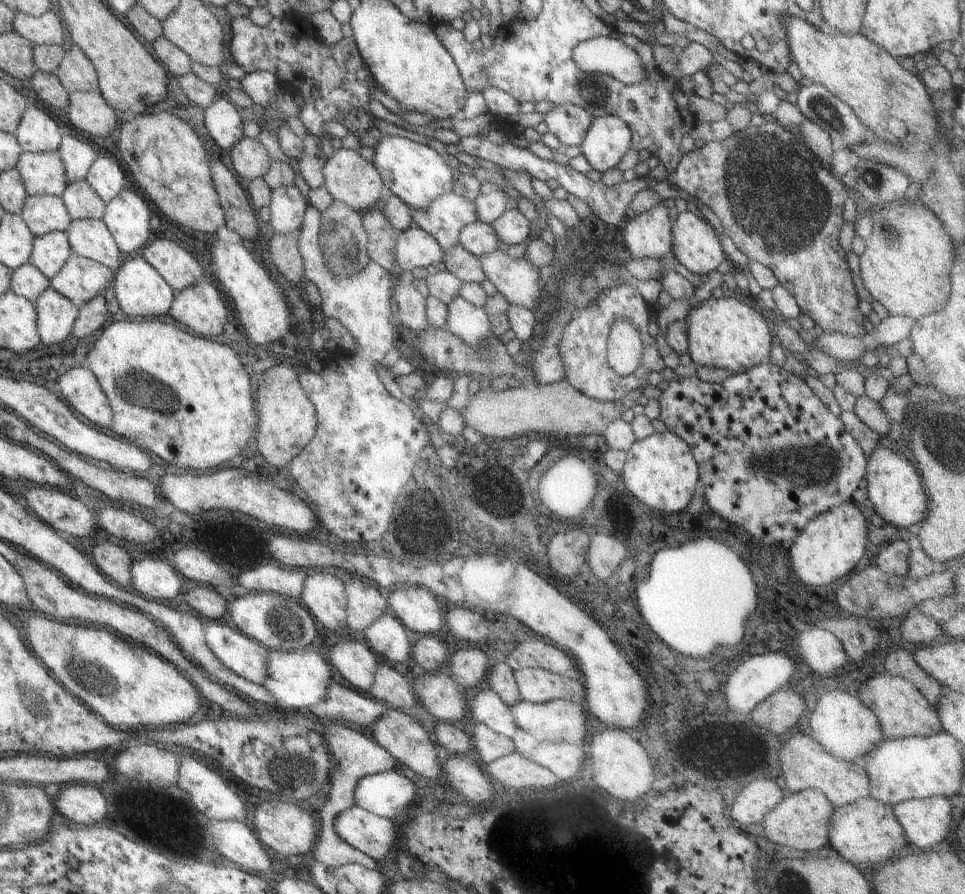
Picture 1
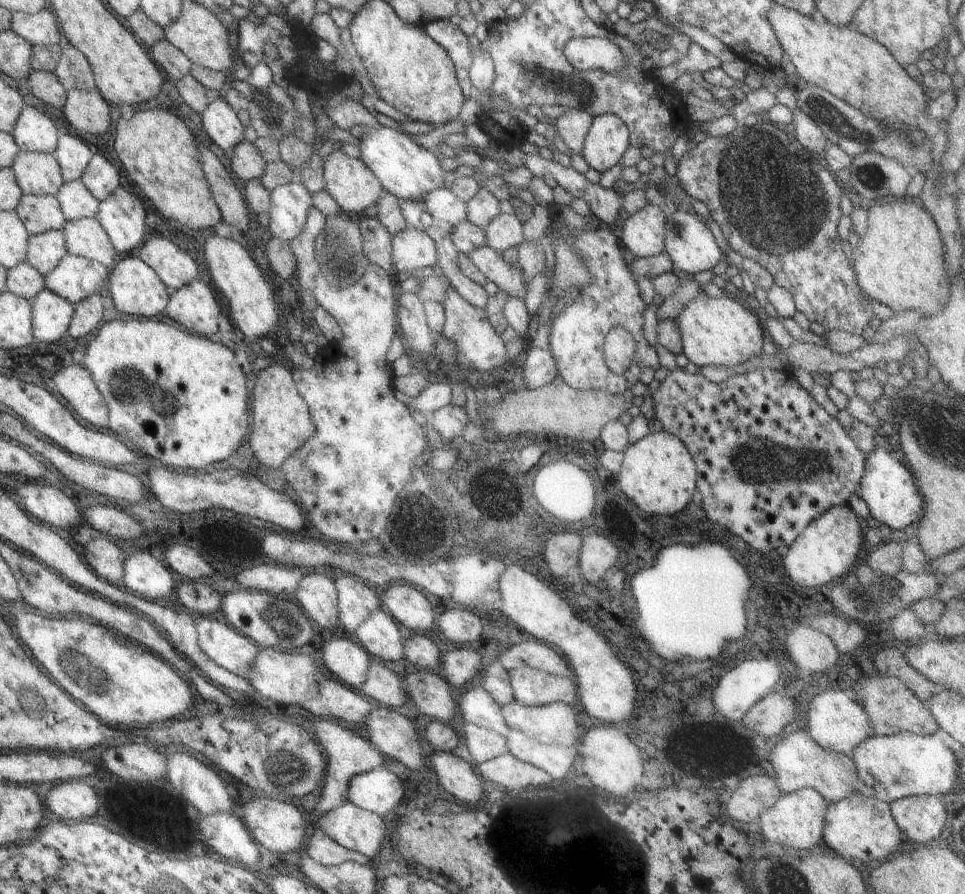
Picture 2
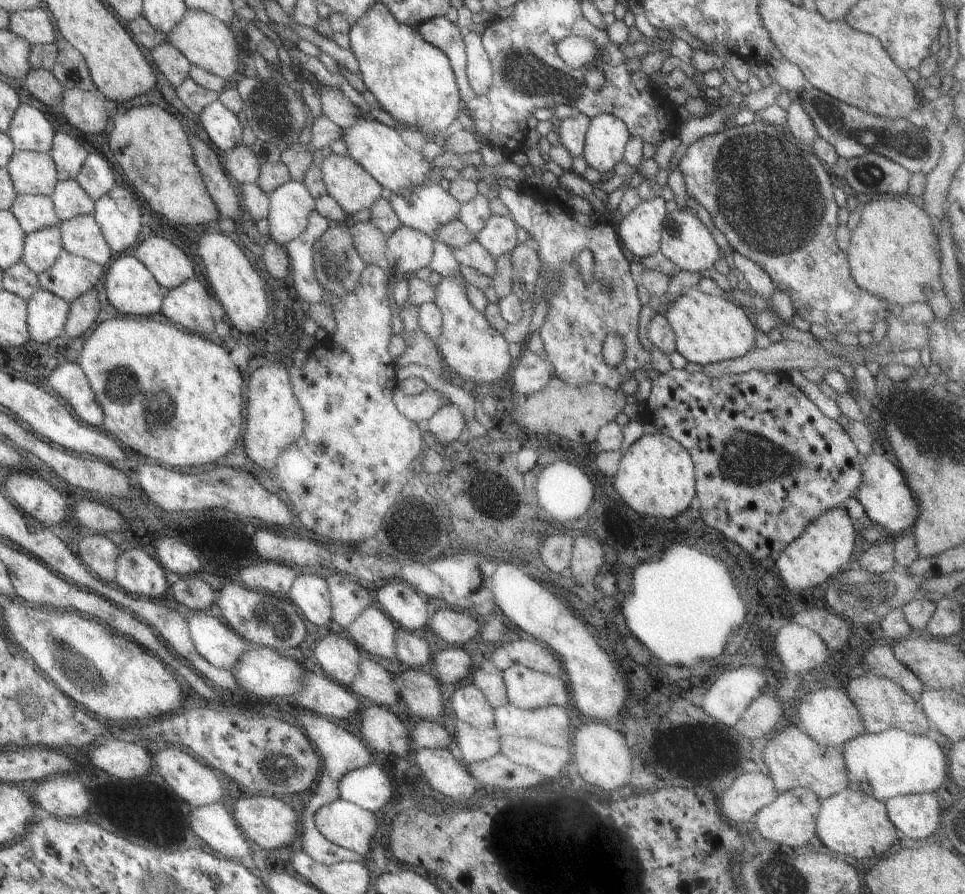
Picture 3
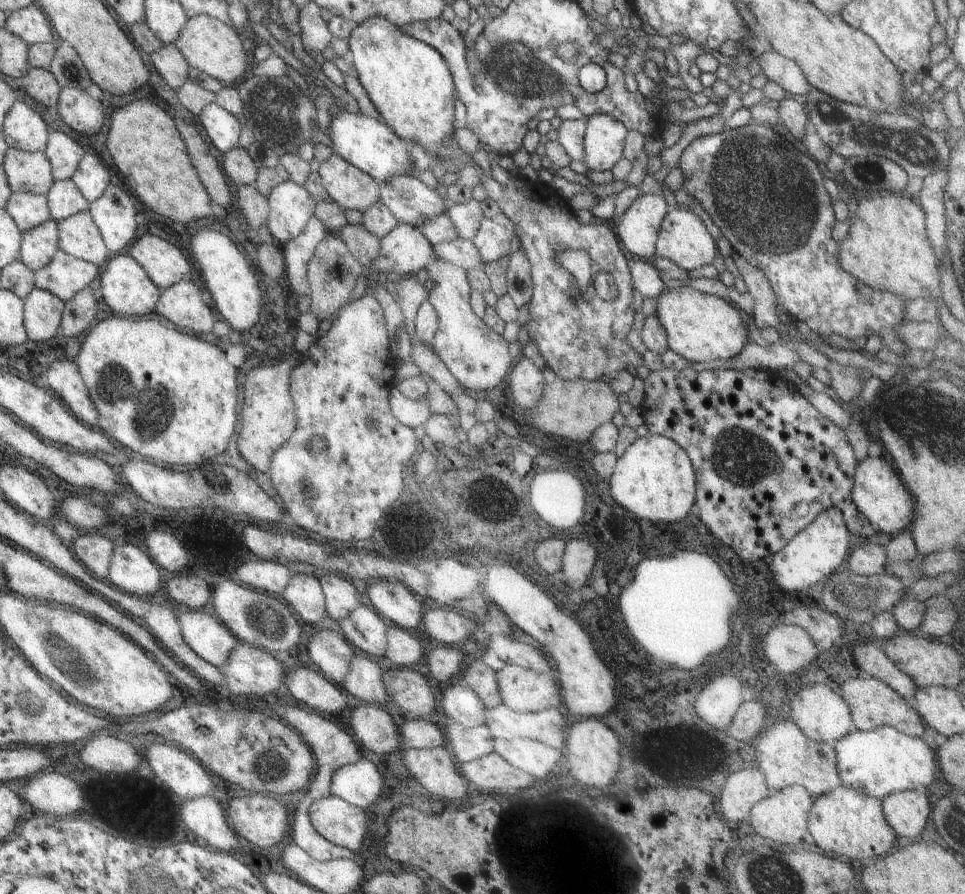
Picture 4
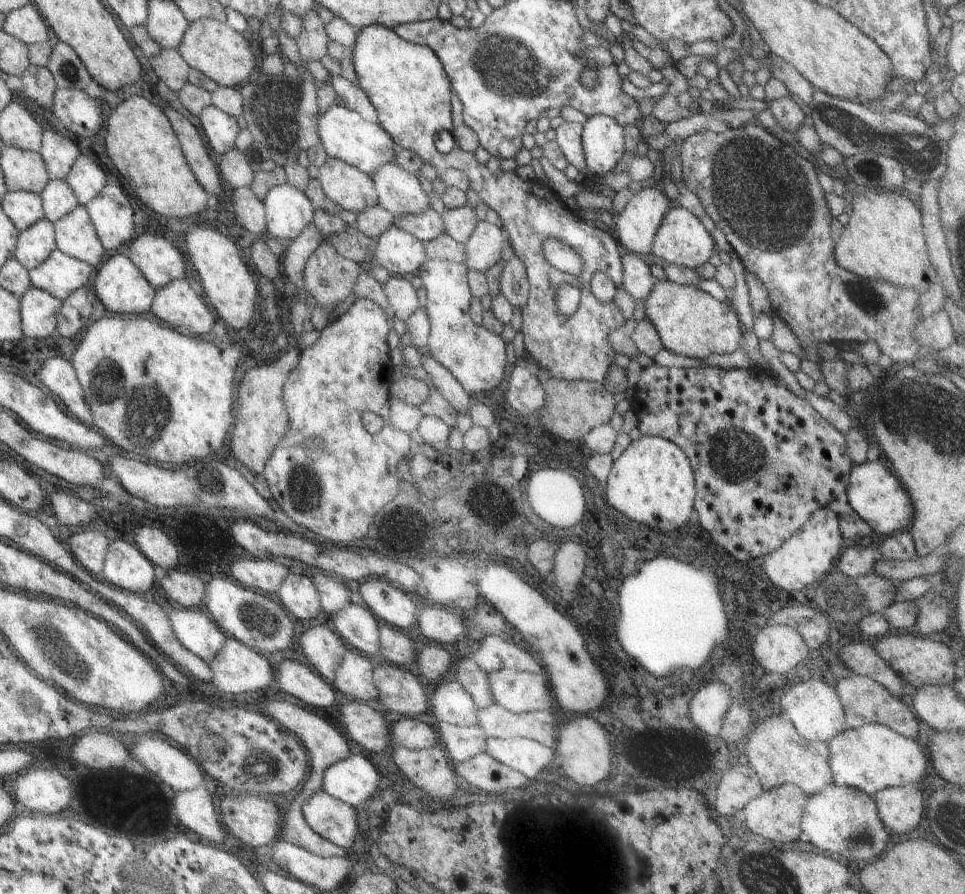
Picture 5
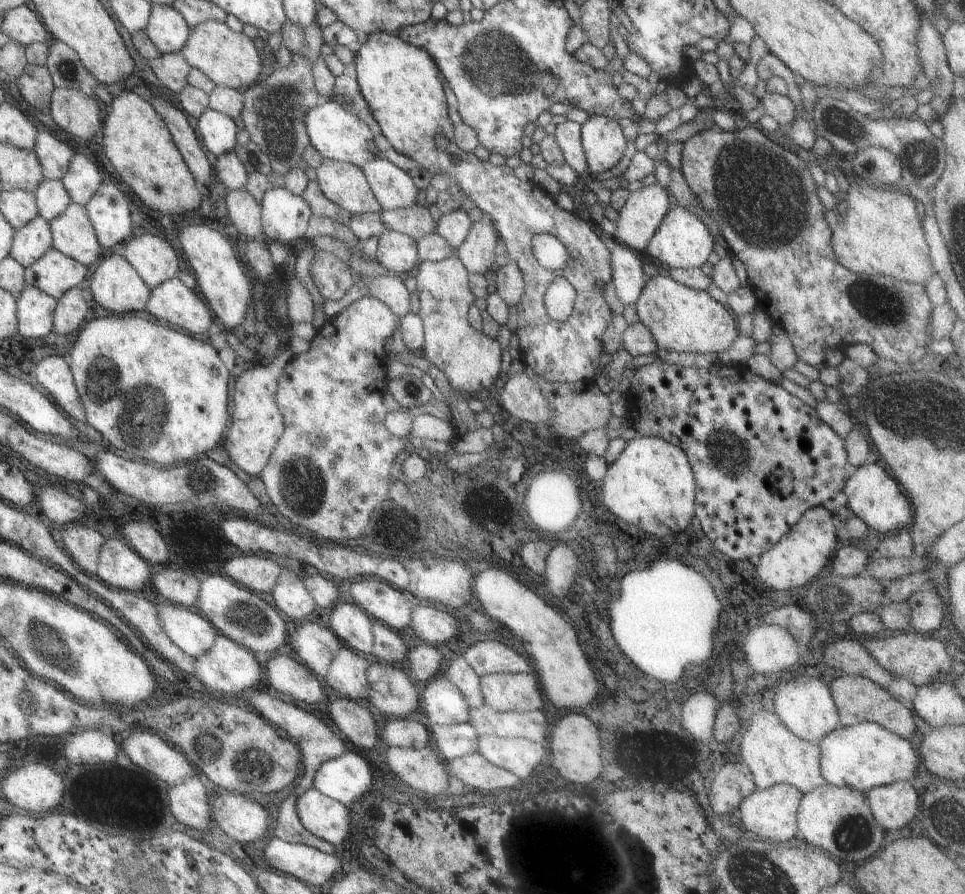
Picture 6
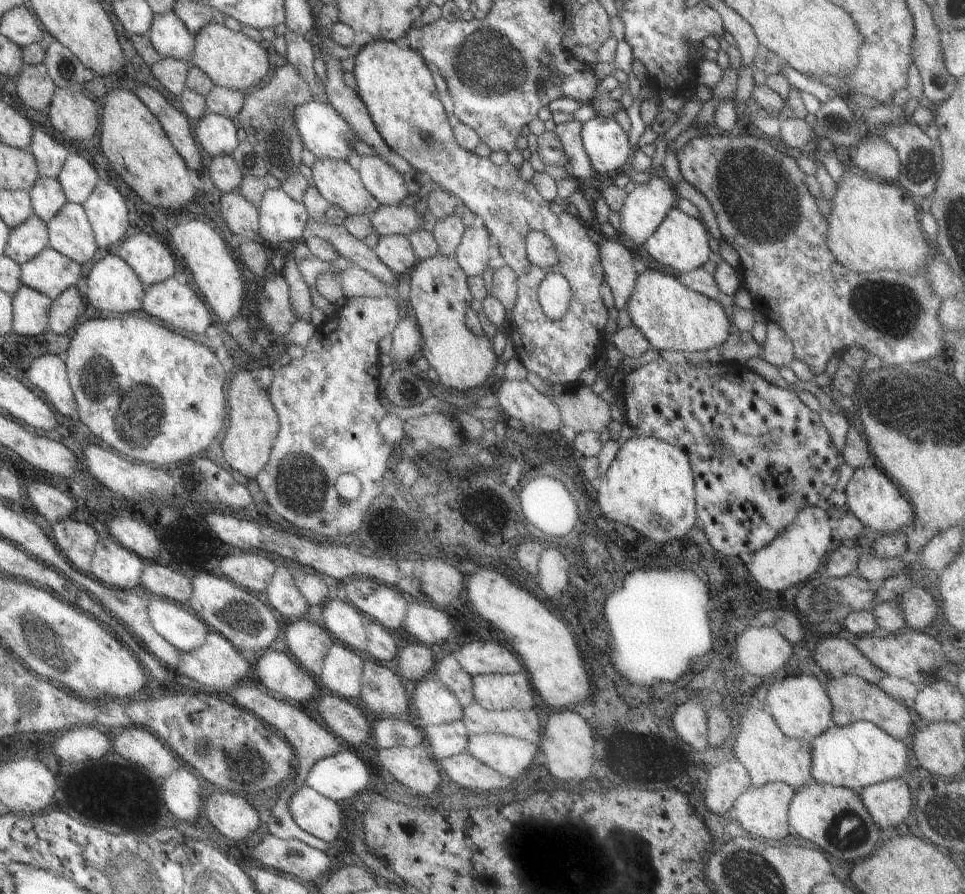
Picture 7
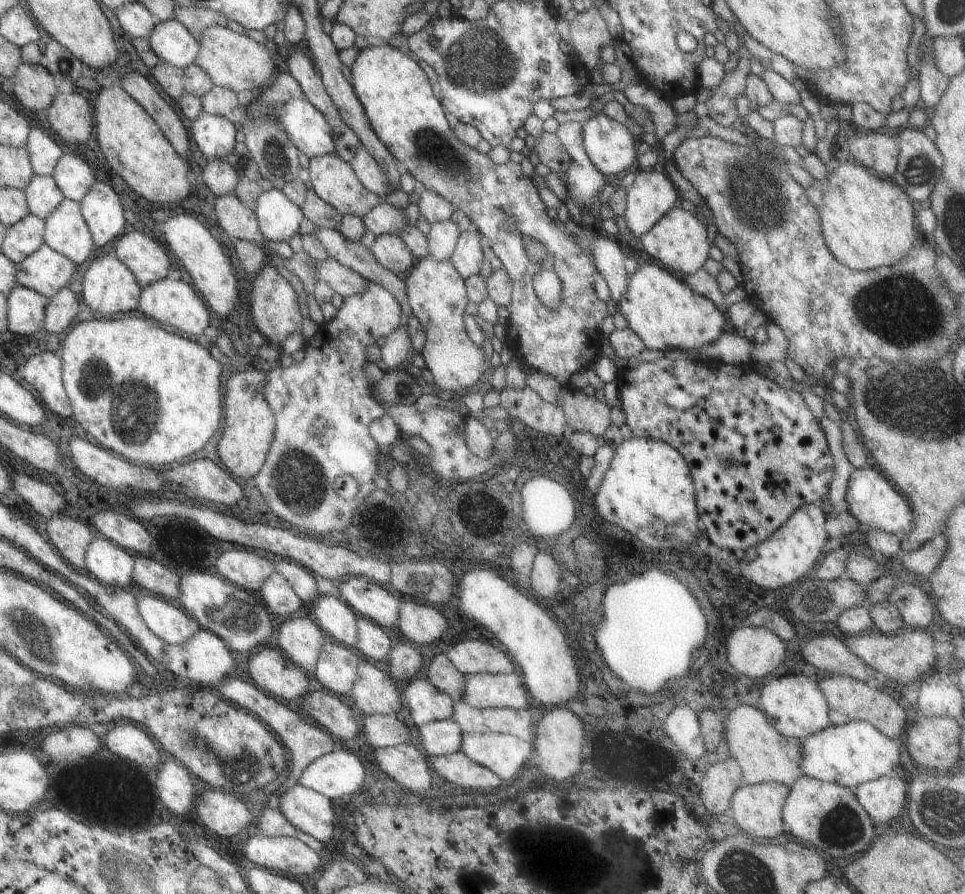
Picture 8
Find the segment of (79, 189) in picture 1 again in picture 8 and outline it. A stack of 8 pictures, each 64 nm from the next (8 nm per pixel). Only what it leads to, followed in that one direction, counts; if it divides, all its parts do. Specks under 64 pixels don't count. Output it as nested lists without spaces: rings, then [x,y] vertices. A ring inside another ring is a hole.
[[[33,175],[22,191],[29,212],[39,220],[44,220],[64,198],[49,175]]]

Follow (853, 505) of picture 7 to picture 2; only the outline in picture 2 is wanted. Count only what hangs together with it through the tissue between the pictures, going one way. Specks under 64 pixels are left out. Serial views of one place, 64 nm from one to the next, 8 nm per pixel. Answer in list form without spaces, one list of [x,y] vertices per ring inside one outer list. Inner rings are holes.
[[[876,446],[866,455],[863,476],[857,486],[857,494],[867,505],[870,522],[875,525],[885,524],[891,530],[899,530],[922,517],[924,502],[914,476],[903,463],[889,456],[888,448]]]

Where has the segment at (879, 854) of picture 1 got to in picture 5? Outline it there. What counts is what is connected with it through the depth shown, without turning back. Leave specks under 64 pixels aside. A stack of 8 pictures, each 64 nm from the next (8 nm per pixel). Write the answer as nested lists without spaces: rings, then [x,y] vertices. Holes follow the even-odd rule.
[[[835,784],[823,788],[815,796],[807,798],[799,826],[807,834],[809,842],[819,850],[834,854],[838,860],[863,862],[879,856],[889,840],[890,830],[883,826],[877,816],[872,796],[853,787]]]

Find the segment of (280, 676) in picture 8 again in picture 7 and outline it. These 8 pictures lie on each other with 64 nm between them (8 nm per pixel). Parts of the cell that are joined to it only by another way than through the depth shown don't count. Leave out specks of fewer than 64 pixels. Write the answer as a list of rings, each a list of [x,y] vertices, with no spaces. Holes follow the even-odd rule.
[[[269,648],[260,653],[261,658],[255,660],[255,676],[265,690],[277,692],[287,700],[301,702],[315,696],[317,690],[322,690],[315,676],[301,670],[289,656],[281,651]]]

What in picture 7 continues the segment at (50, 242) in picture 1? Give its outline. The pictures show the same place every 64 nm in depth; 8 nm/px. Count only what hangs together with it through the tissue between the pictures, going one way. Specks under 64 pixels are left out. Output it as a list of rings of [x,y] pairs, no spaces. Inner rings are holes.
[[[31,215],[10,229],[4,255],[20,265],[38,255],[47,246],[46,222],[37,215]]]

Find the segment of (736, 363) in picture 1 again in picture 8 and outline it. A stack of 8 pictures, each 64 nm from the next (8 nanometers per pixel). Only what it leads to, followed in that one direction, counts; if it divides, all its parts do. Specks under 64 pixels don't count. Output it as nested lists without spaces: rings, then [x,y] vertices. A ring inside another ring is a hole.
[[[641,264],[629,275],[625,292],[616,310],[646,348],[665,353],[672,349],[688,351],[713,343],[729,327],[725,316],[708,298],[695,294],[684,282],[653,264]]]

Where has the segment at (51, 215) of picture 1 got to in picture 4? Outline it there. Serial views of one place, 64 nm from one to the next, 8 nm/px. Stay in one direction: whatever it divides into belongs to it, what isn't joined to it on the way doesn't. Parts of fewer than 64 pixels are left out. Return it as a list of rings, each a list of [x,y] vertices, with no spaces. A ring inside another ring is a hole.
[[[11,192],[3,210],[15,221],[21,232],[29,231],[51,219],[45,195]]]

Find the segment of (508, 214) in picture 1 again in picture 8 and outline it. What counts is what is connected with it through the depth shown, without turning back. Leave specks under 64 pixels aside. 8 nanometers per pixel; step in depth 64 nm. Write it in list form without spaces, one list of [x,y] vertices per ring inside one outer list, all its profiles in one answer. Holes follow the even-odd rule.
[[[469,225],[468,229],[461,231],[457,237],[452,253],[448,258],[455,270],[464,278],[477,275],[482,267],[483,253],[479,243],[478,230]]]

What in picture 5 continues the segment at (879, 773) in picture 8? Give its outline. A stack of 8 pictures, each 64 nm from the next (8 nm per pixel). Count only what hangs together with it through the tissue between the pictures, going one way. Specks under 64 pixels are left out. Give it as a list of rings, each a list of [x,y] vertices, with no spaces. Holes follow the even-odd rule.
[[[869,723],[851,730],[843,730],[827,742],[829,746],[829,768],[835,784],[859,789],[868,795],[874,795],[887,787],[898,787],[907,783],[917,783],[925,778],[929,764],[925,747],[893,732],[885,725]]]

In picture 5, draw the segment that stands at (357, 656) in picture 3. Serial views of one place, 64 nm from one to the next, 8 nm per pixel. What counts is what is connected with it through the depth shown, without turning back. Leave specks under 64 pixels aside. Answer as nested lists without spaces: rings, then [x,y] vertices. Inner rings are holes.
[[[307,628],[299,636],[299,648],[313,668],[323,680],[331,684],[335,669],[339,666],[340,660],[347,650],[344,642],[333,632],[332,628]]]

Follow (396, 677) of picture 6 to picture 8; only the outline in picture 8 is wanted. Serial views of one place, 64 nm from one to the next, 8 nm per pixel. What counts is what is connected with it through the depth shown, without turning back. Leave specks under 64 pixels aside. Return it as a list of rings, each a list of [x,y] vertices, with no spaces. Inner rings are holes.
[[[365,660],[359,661],[355,682],[345,695],[365,715],[391,715],[403,708],[399,683],[383,667],[375,667]]]

